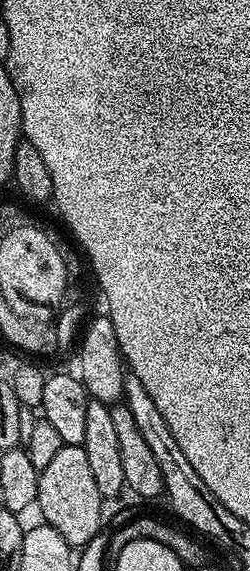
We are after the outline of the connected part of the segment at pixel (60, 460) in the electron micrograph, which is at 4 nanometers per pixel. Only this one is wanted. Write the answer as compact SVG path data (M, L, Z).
M63 446L60 452L38 475L36 510L42 513L41 521L56 528L72 548L86 546L102 530L104 499L88 465L88 452L81 446Z

